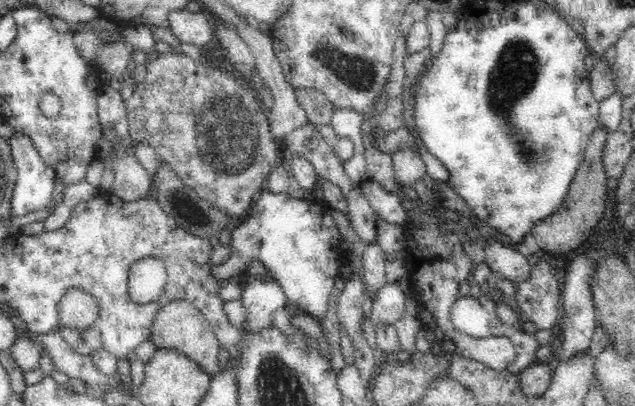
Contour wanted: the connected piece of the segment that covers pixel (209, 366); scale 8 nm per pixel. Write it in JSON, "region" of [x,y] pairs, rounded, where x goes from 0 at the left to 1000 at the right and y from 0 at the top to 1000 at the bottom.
{"region":[[[287,736],[265,744],[244,773],[235,833],[249,860],[271,860],[291,872],[299,887],[317,901],[331,926],[343,914],[343,865],[348,860],[332,796],[304,751]]]}

